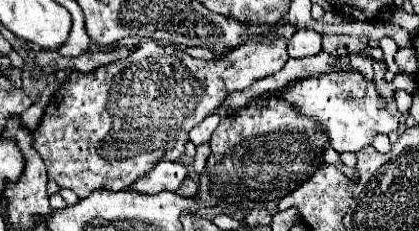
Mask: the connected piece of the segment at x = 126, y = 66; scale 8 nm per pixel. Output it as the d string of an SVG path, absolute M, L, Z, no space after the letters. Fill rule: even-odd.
M146 40L132 56L106 64L106 68L98 68L98 72L72 72L52 94L50 104L44 108L40 126L32 132L34 150L44 160L48 178L60 188L74 190L80 198L86 198L98 188L112 192L126 190L134 180L154 168L156 162L180 160L188 142L188 132L194 126L210 116L228 94L244 90L252 82L278 72L286 60L286 40L244 42L222 60L198 60L178 50L176 44Z

